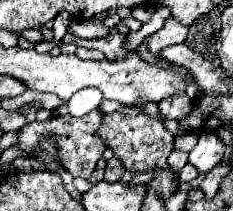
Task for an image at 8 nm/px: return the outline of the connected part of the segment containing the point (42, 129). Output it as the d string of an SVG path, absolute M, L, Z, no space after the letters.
M95 108L91 110L89 114L81 116L81 118L73 118L71 114L65 114L65 116L51 116L49 120L45 122L31 122L31 124L25 124L21 130L19 130L19 140L17 144L25 150L25 152L31 152L37 142L41 138L47 138L47 136L57 136L57 150L59 150L59 164L69 170L73 176L81 176L81 178L89 178L97 160L103 156L105 152L105 142L101 140L101 136L97 134L97 128L101 126L101 120L103 120L105 112L101 108Z

